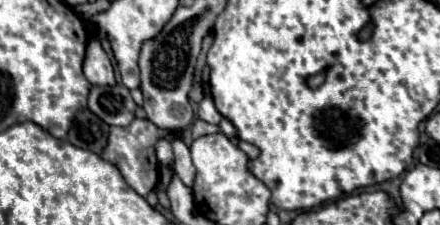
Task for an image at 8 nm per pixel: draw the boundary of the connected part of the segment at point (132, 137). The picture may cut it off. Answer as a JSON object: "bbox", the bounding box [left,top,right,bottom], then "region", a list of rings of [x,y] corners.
{"bbox":[103,119,177,195],"region":[[[135,119],[129,127],[111,127],[109,131],[109,143],[103,151],[103,159],[117,165],[121,175],[125,177],[125,181],[139,193],[139,195],[147,195],[155,183],[157,183],[157,157],[155,157],[155,141],[159,137],[169,137],[169,141],[173,137],[177,137],[177,133],[169,133],[163,131],[159,127],[155,127],[149,119]]]}

